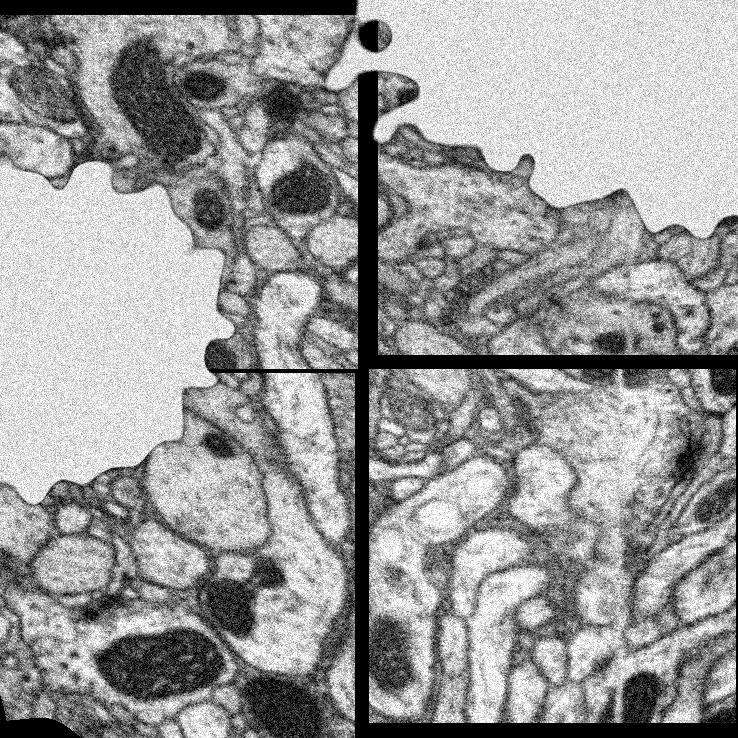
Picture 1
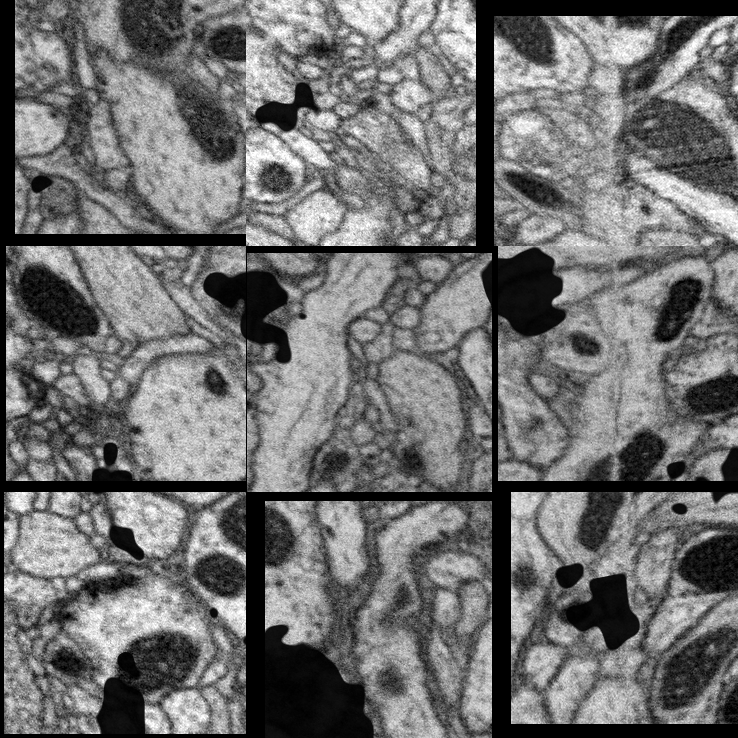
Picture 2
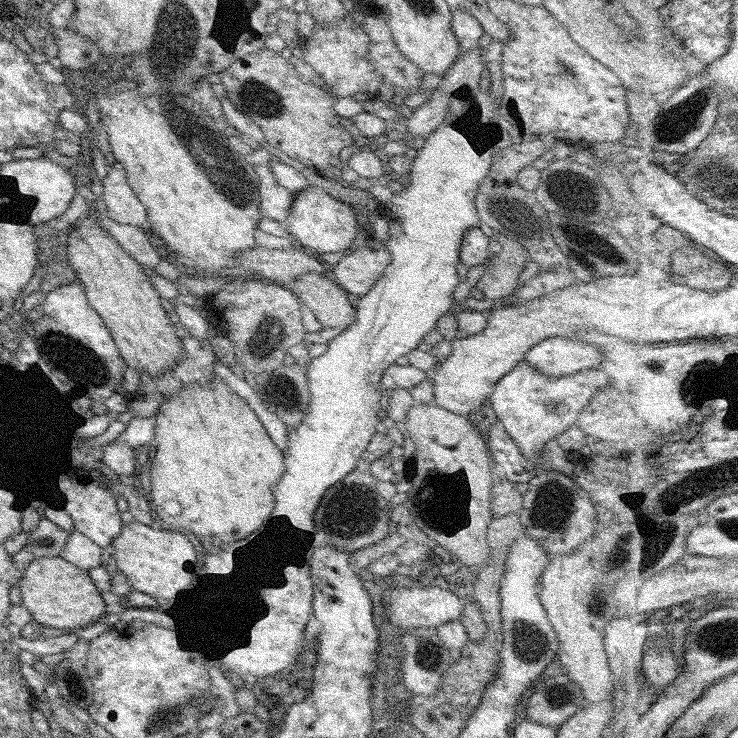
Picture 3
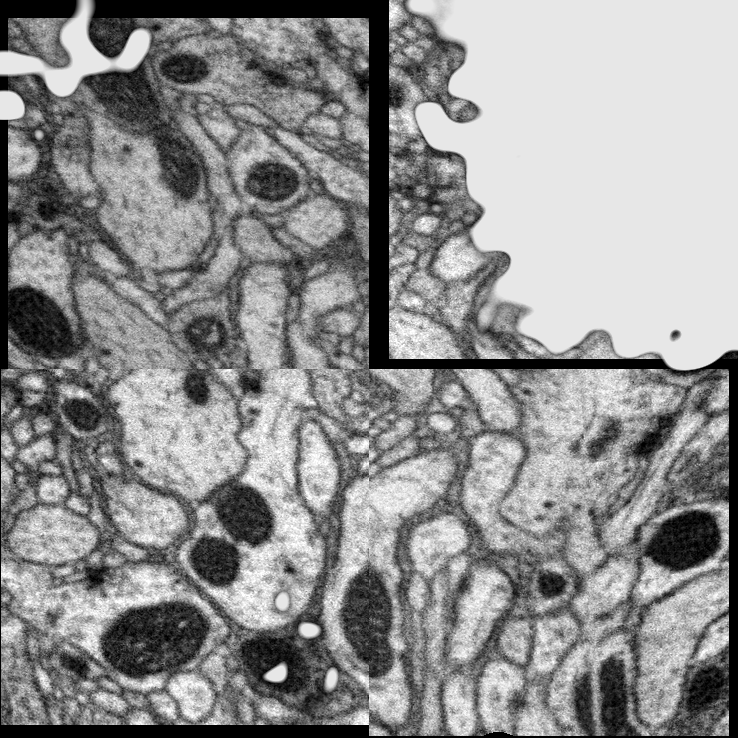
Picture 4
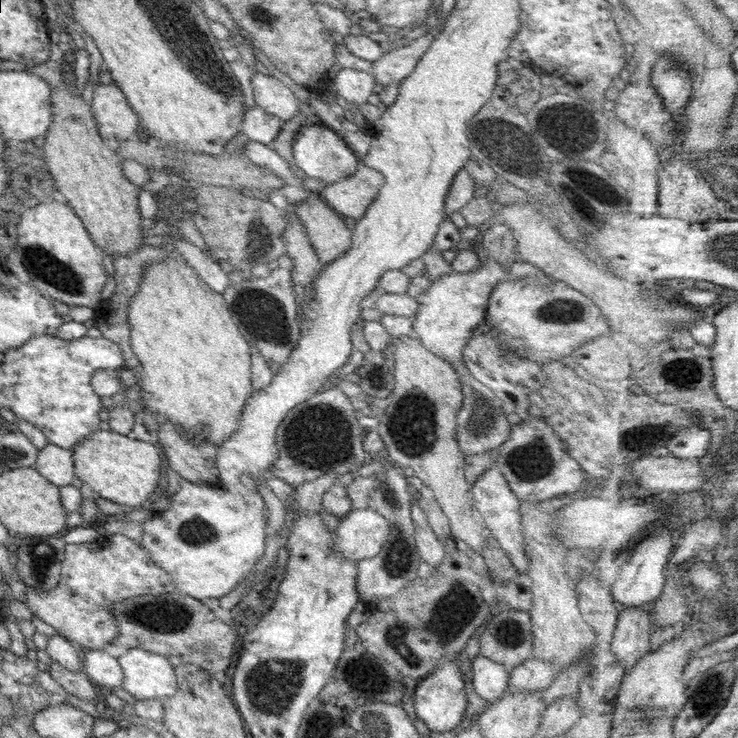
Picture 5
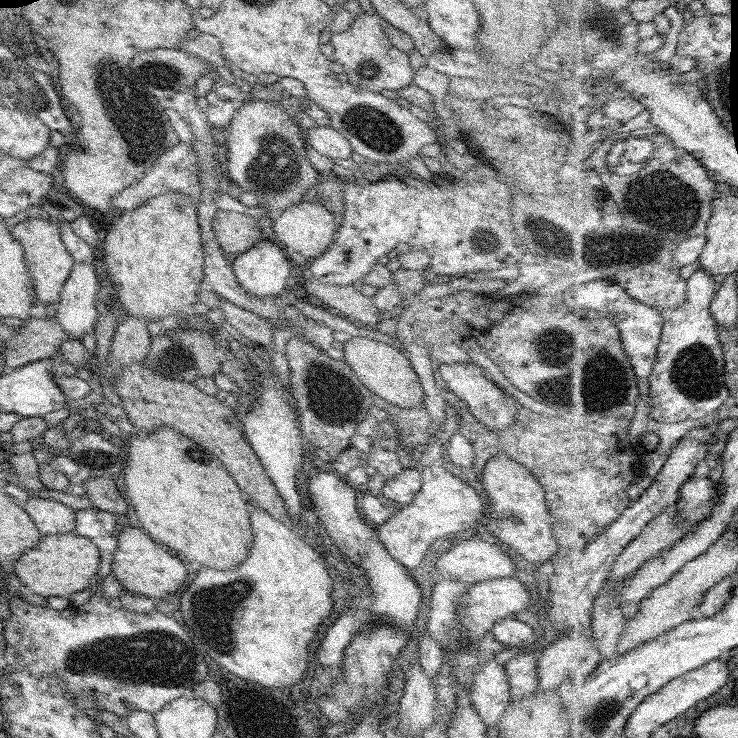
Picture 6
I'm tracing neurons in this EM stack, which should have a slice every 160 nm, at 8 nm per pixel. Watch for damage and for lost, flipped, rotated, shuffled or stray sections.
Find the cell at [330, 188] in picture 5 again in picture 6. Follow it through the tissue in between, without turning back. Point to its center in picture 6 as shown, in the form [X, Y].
[307, 229]

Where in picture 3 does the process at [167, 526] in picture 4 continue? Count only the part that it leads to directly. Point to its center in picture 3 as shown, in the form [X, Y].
[159, 563]

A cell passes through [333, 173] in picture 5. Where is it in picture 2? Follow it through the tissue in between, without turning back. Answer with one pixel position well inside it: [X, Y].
[265, 170]

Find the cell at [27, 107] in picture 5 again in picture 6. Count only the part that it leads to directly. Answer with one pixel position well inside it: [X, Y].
[8, 131]

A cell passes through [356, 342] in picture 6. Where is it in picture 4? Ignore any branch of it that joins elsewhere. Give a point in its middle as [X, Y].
[419, 345]

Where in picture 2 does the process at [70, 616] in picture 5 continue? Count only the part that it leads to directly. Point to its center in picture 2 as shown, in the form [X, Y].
[145, 637]

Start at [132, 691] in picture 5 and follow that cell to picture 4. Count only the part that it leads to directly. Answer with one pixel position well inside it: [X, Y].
[193, 696]

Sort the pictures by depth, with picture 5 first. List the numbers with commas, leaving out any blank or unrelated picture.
5, 3, 2, 4, 1, 6

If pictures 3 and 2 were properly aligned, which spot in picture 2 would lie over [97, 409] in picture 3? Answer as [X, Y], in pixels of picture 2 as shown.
[72, 357]

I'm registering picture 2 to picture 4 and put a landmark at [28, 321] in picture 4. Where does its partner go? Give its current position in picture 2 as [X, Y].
[49, 291]

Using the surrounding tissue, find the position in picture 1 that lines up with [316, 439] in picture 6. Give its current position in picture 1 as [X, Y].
[345, 438]

